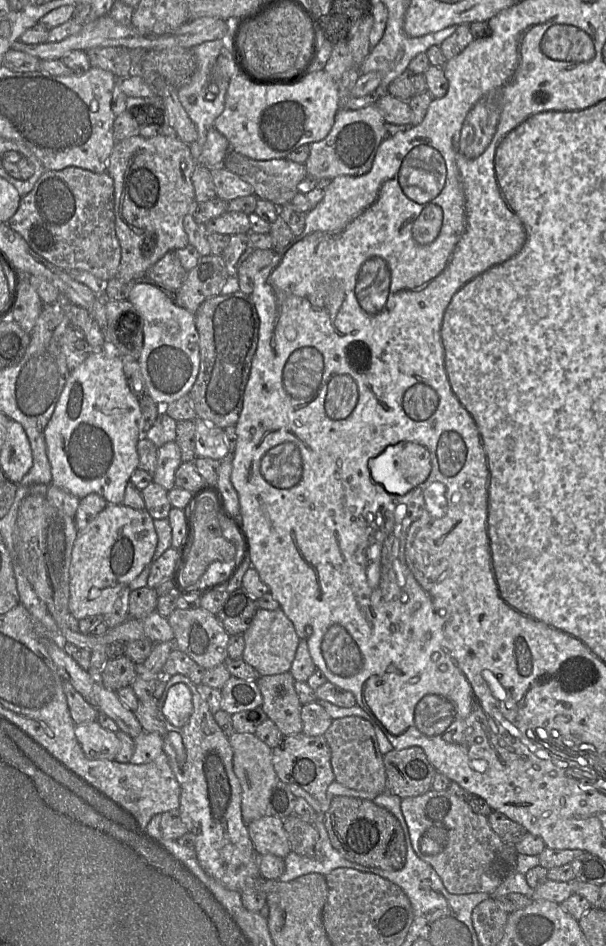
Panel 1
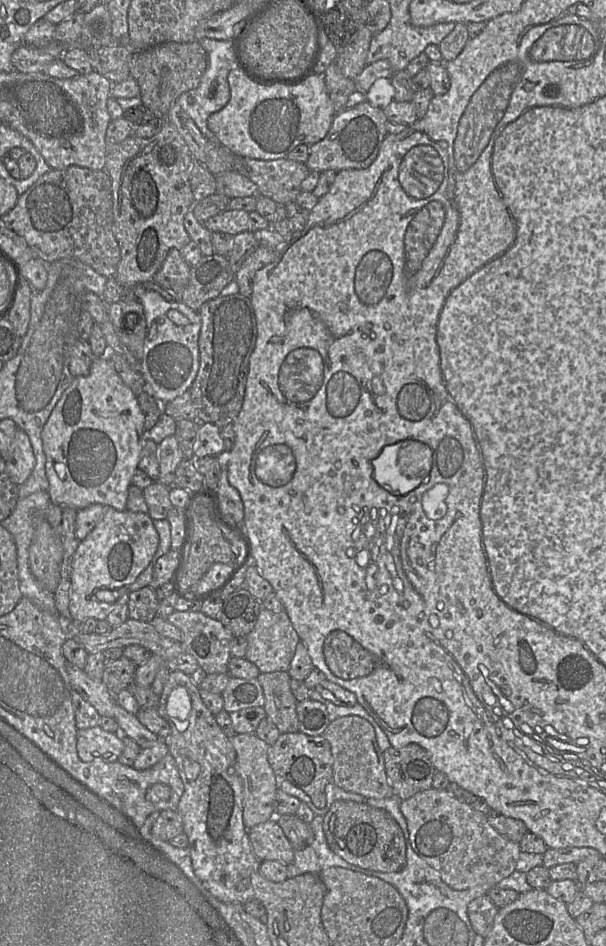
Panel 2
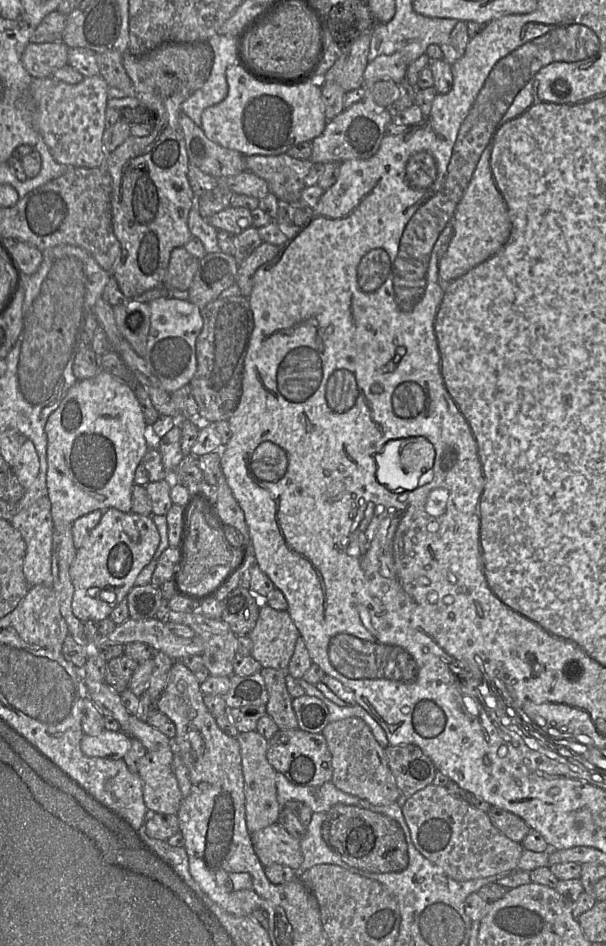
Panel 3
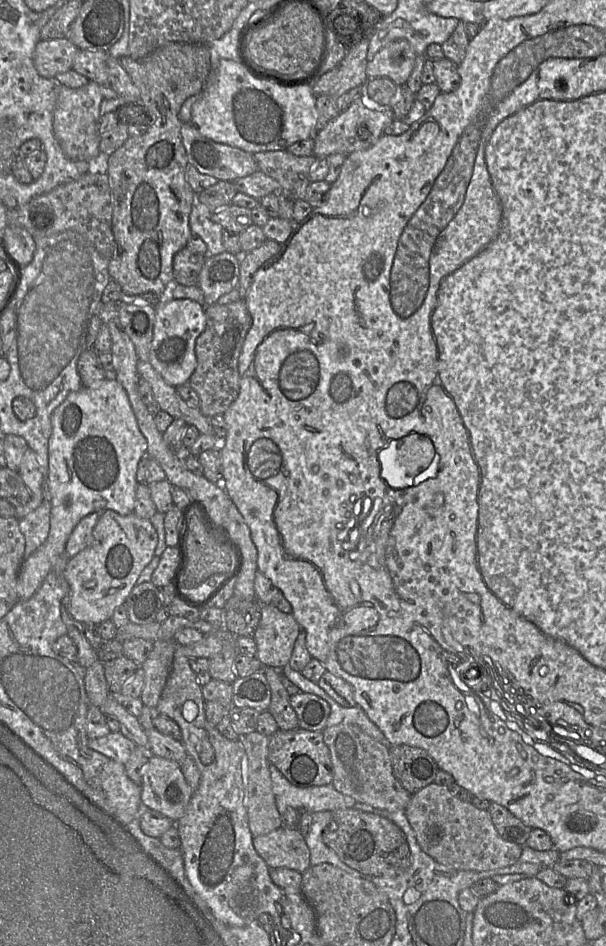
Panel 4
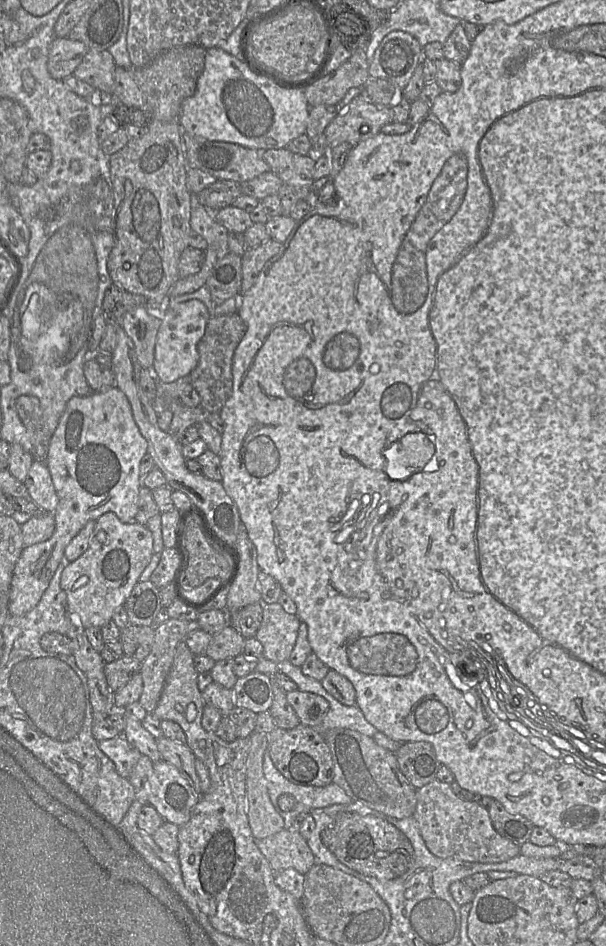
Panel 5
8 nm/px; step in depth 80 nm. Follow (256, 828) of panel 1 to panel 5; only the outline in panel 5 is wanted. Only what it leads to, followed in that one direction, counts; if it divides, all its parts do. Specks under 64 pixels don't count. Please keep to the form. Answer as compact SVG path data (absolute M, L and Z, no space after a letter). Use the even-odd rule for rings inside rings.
M288 826L269 837L256 840L260 852L276 873L294 869L305 875L314 865L314 856L299 830Z

